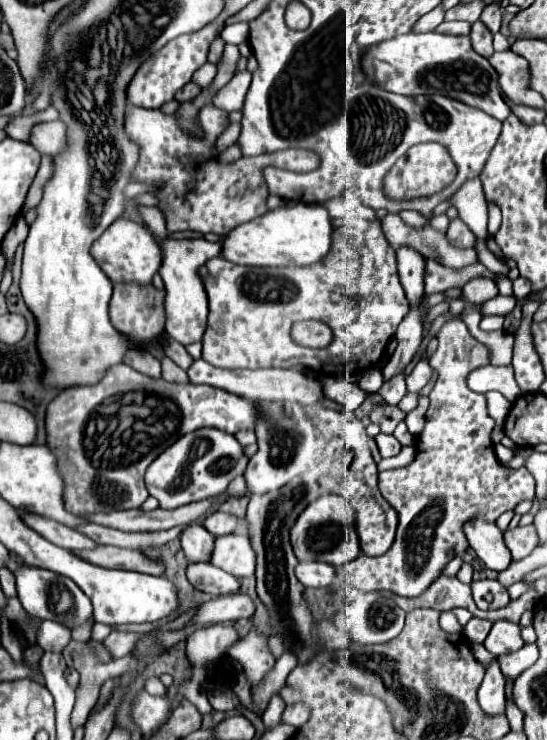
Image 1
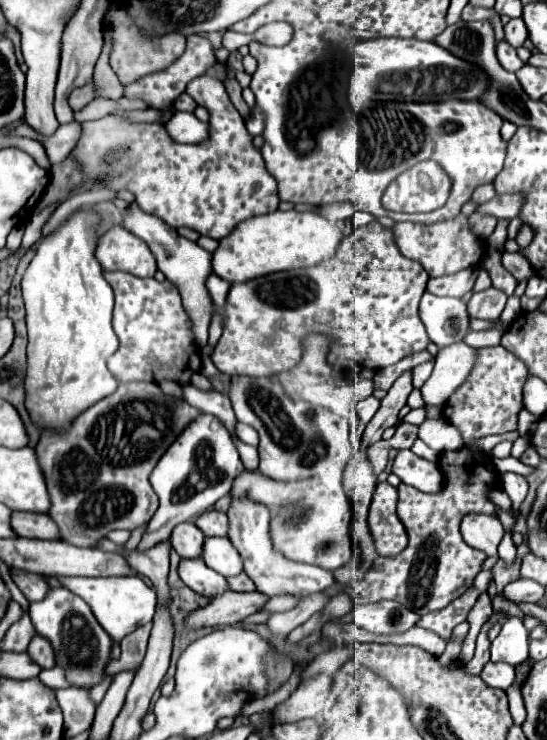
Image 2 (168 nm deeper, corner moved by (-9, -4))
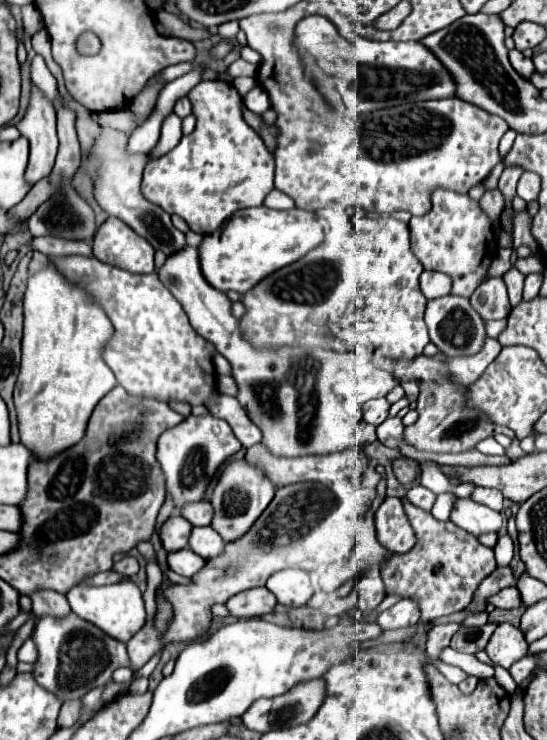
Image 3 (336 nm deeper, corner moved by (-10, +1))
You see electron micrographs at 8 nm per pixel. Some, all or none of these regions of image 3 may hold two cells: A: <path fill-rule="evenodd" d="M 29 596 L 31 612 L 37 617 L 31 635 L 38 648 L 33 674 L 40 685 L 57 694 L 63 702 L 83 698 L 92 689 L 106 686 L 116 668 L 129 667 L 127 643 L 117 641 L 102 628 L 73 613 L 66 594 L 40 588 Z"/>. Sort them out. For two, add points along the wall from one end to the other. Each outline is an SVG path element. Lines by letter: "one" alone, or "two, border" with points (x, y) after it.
A: two, border (70, 610), (61, 616), (44, 613), (37, 618)

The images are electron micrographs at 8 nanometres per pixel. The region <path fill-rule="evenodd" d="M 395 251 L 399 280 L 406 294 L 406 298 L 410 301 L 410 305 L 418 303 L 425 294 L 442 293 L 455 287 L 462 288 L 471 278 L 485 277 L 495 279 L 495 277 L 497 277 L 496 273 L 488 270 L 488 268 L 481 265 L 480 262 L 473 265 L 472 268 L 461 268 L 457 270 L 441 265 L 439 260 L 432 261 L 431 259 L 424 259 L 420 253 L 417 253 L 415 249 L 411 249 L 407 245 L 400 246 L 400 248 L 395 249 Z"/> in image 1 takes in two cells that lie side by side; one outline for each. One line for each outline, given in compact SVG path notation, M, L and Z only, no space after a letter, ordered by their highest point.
M407 245L400 246L395 251L399 280L410 305L415 305L425 295L425 259Z
M425 259L423 277L425 294L442 293L455 287L462 288L471 278L476 277L495 279L497 274L488 270L480 262L473 265L472 268L457 270L441 265L439 260L432 261L431 259Z

